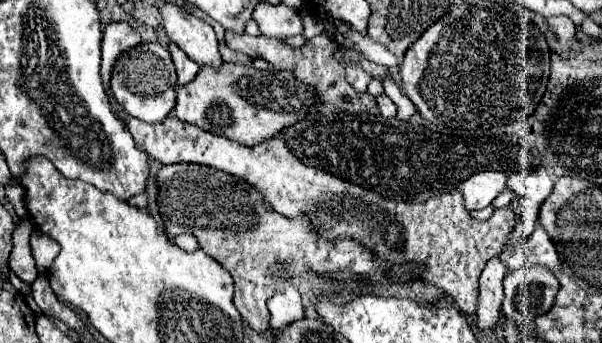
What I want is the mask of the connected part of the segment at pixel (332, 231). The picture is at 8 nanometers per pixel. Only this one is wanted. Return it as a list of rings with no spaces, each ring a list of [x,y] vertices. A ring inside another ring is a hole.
[[[110,99],[114,111],[118,113],[120,119],[126,121],[128,129],[132,131],[132,137],[136,139],[136,145],[142,151],[148,151],[150,159],[156,159],[164,165],[170,163],[200,163],[200,165],[208,165],[208,167],[216,167],[220,171],[228,171],[230,175],[238,175],[240,179],[252,183],[254,187],[258,187],[258,191],[268,199],[268,203],[272,203],[274,211],[292,217],[292,215],[300,215],[306,213],[312,217],[312,223],[318,227],[318,231],[322,235],[352,235],[354,239],[360,239],[360,243],[364,243],[364,247],[372,247],[376,249],[380,255],[384,255],[384,259],[392,259],[392,263],[420,263],[426,267],[422,281],[428,281],[444,291],[448,291],[448,295],[452,295],[458,303],[458,307],[464,313],[474,313],[476,311],[476,283],[480,277],[480,271],[484,269],[486,261],[492,259],[494,255],[500,253],[500,243],[504,243],[504,235],[508,235],[508,231],[512,231],[512,223],[514,221],[514,213],[510,207],[504,209],[494,209],[492,217],[486,221],[478,221],[474,217],[468,215],[468,211],[464,211],[464,203],[460,199],[460,193],[442,193],[438,197],[430,197],[424,203],[406,203],[406,201],[390,201],[386,203],[386,199],[382,199],[382,195],[364,189],[360,185],[354,185],[350,181],[342,181],[322,169],[314,169],[304,165],[300,159],[296,159],[290,151],[288,145],[282,143],[282,139],[266,139],[264,143],[258,143],[254,147],[244,147],[236,141],[230,141],[226,137],[216,137],[200,127],[182,123],[180,119],[164,119],[162,123],[144,123],[144,121],[136,121],[134,117],[128,117],[124,113],[124,109]]]

